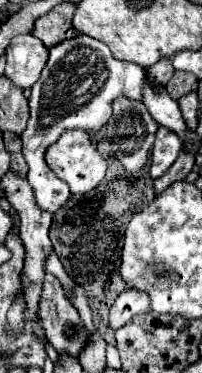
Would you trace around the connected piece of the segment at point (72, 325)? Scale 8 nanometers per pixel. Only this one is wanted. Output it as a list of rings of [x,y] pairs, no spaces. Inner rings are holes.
[[[48,274],[42,284],[38,320],[46,330],[48,342],[58,350],[58,354],[78,356],[86,344],[86,330],[76,308],[64,296],[60,282],[52,274]]]

